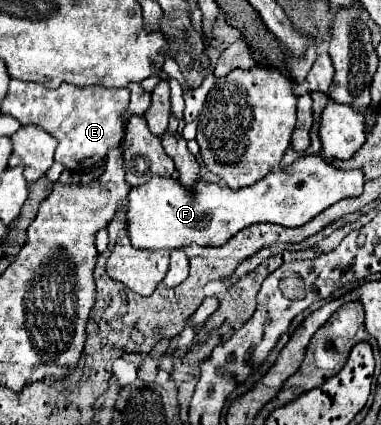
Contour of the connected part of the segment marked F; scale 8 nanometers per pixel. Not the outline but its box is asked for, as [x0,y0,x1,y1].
[127,155,363,249]

